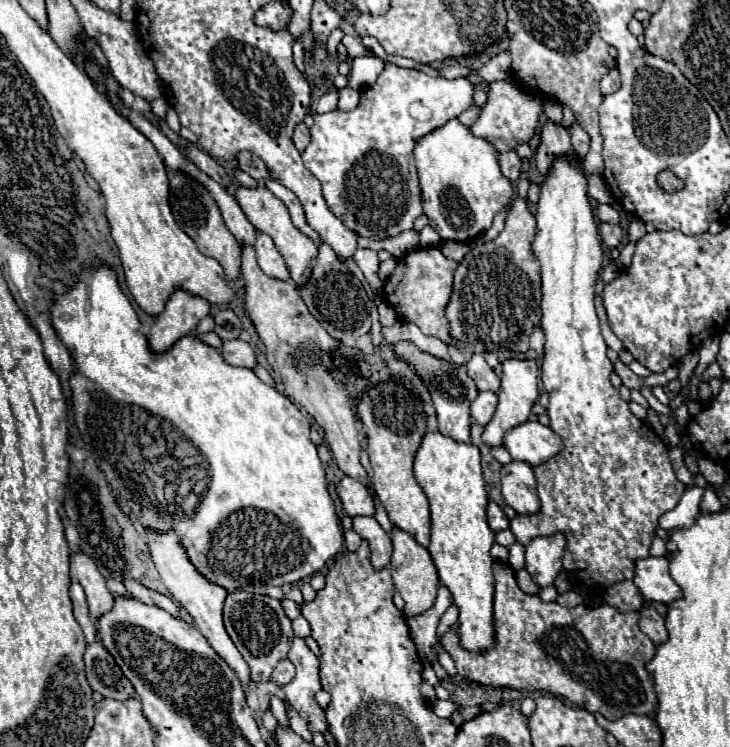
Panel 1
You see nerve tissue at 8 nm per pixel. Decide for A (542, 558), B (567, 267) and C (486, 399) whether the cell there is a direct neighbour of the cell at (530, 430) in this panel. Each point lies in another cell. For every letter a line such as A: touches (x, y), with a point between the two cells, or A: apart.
A: apart
B: touches (558, 451)
C: apart

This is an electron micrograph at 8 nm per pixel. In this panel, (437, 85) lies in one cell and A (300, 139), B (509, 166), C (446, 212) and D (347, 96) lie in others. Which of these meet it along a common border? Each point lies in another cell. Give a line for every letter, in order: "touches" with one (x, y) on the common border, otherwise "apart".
A: touches (309, 141)
B: apart
C: touches (415, 164)
D: touches (352, 109)

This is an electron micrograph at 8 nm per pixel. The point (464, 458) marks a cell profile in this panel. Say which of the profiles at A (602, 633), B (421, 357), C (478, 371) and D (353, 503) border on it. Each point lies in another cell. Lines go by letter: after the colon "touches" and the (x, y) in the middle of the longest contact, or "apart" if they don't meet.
A: touches (493, 621)
B: touches (453, 438)
C: apart
D: apart

